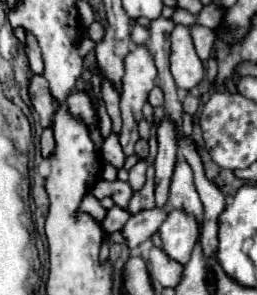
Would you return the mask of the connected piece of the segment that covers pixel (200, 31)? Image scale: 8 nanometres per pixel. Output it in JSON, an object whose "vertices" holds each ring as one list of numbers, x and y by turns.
{"vertices":[[191,26,191,36,193,36,195,50,197,50,199,58,207,60,209,52,211,52,211,48,215,44,215,32,205,28,205,26]]}

